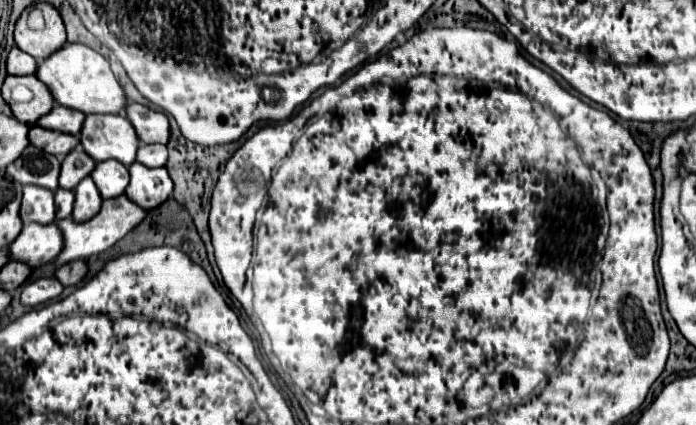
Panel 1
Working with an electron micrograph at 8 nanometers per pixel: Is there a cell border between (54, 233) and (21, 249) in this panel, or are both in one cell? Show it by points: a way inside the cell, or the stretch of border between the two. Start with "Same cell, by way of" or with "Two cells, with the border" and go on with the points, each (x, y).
Same cell, by way of (39, 241)

